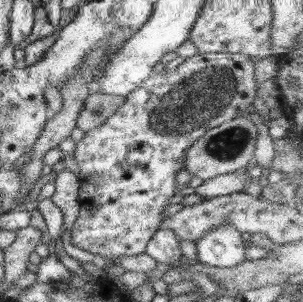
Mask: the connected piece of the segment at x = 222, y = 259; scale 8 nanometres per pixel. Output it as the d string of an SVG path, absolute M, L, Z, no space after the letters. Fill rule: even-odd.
M217 226L195 241L197 262L212 267L231 268L244 263L248 243L233 226Z

